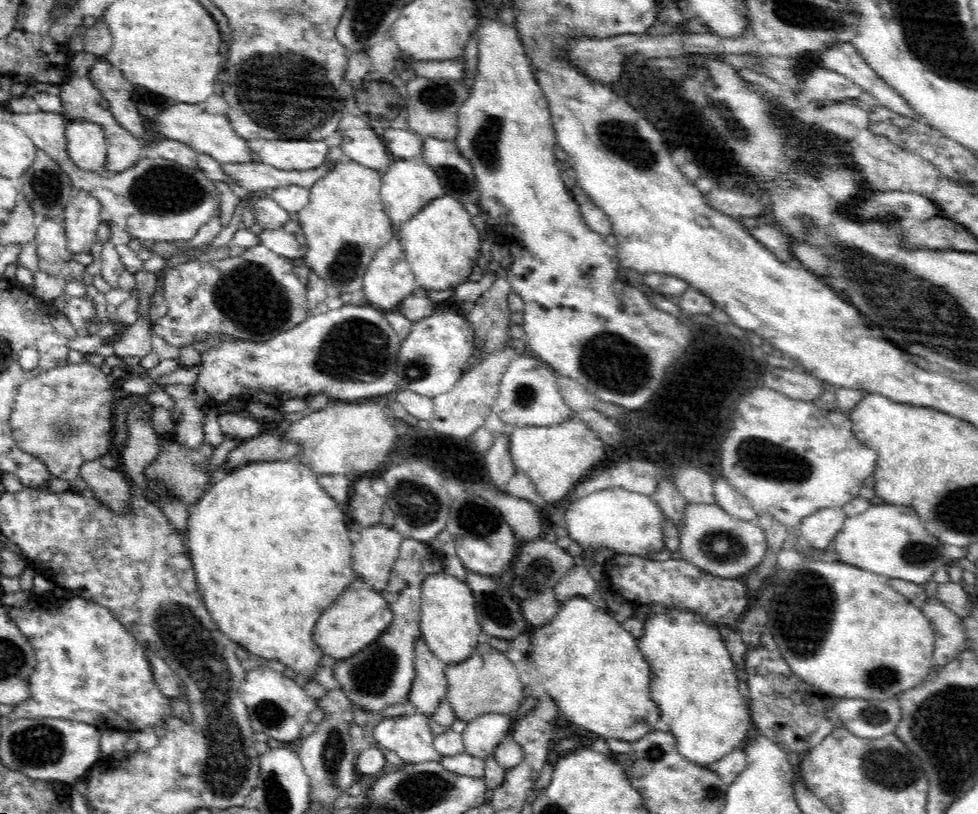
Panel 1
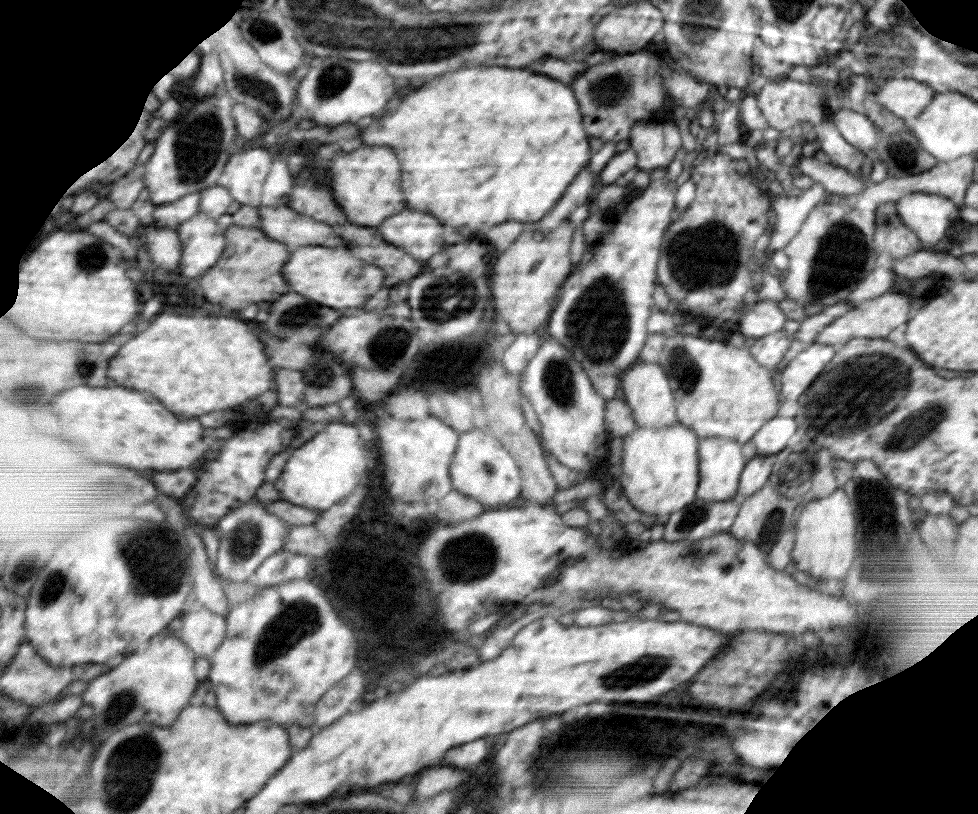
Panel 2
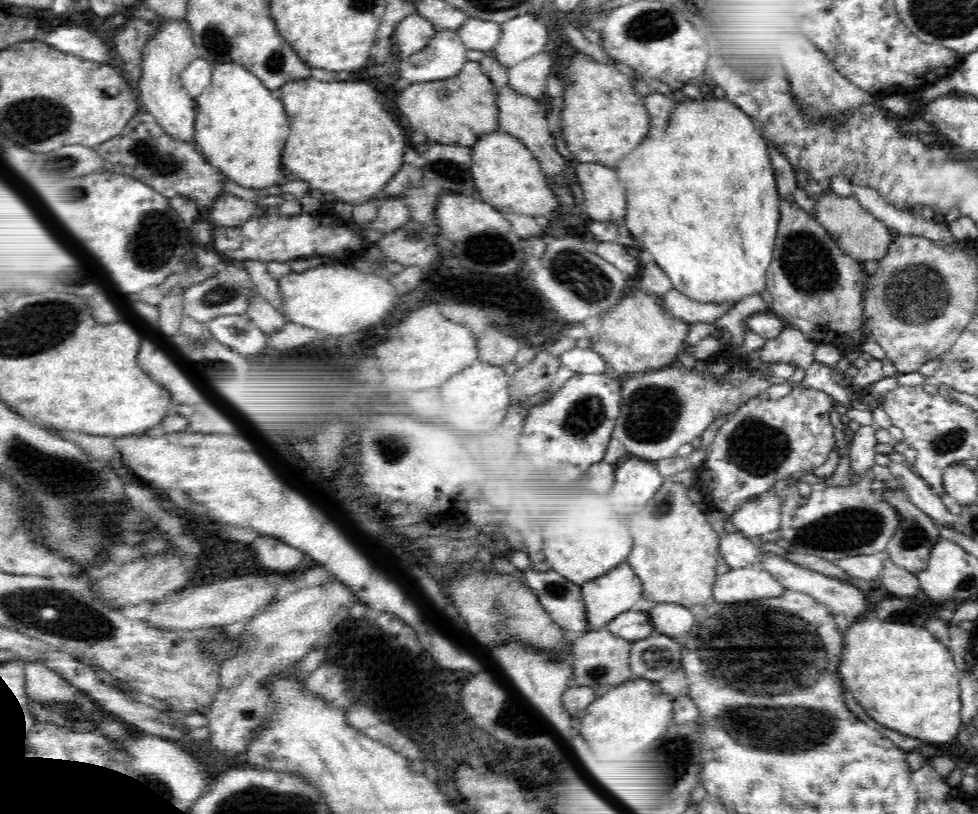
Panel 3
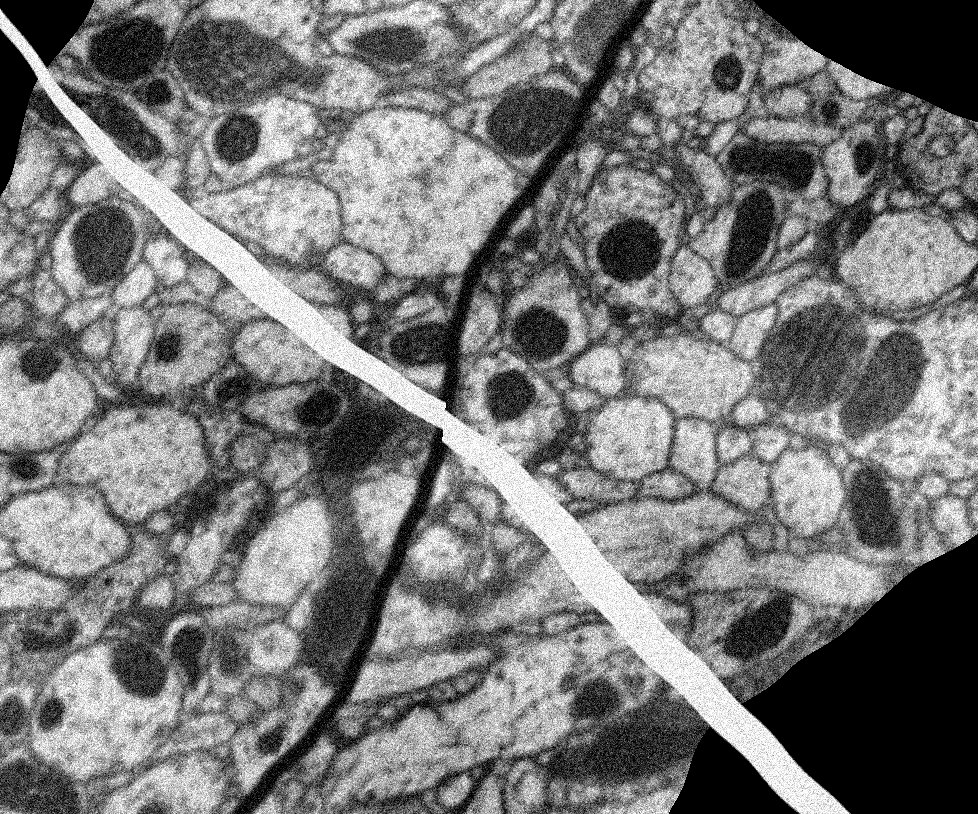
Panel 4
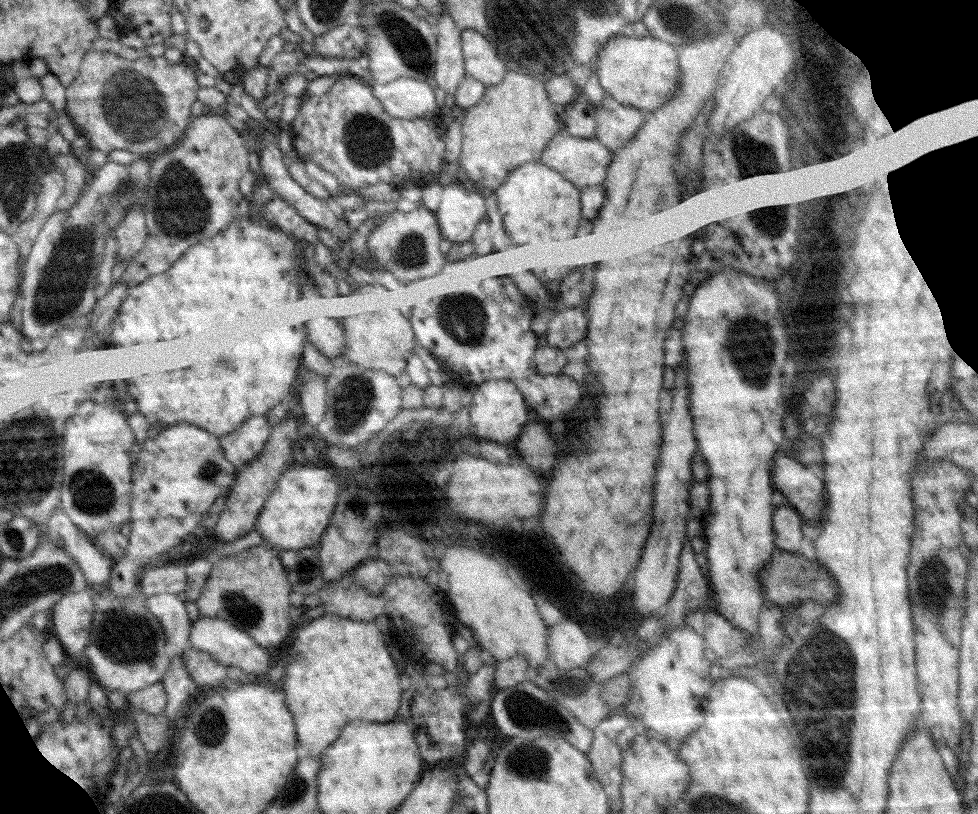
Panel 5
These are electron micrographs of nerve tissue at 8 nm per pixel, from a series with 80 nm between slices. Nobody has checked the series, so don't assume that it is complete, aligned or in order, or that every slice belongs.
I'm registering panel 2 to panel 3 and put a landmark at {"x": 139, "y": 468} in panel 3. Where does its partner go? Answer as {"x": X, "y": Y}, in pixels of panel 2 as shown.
{"x": 311, "y": 794}

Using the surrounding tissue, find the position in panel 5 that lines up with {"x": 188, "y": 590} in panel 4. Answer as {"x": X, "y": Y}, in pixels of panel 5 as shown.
{"x": 475, "y": 687}

